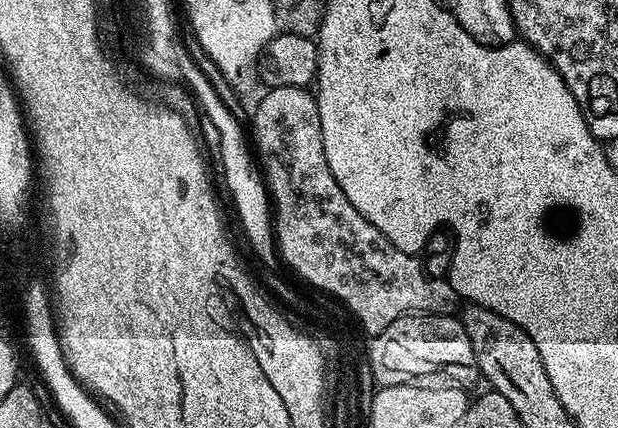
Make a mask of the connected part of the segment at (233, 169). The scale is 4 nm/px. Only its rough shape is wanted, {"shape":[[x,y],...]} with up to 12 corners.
{"shape":[[194,58],[181,81],[218,133],[222,174],[259,260],[276,258],[272,199],[247,131]]}

